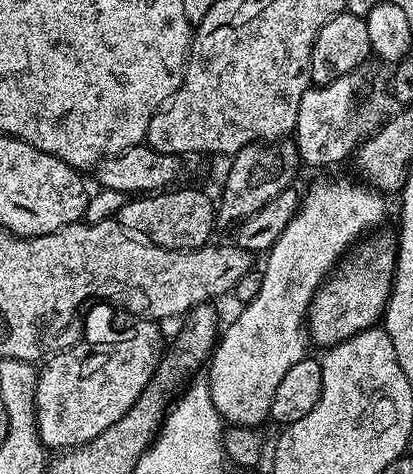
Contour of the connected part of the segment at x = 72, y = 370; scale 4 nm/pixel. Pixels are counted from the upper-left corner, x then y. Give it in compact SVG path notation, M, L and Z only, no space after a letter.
M156 320L134 322L126 329L97 325L86 331L85 341L54 352L48 358L50 361L40 366L35 411L37 434L46 450L74 449L95 439L95 435L103 435L111 423L119 423L119 419L131 411L135 399L149 386L163 353L161 333Z

